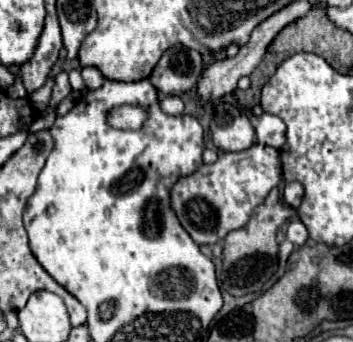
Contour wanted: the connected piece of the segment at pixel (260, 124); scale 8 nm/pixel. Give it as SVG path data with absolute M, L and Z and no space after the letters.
M262 113L256 121L256 137L262 145L282 149L286 143L286 125L278 115Z

